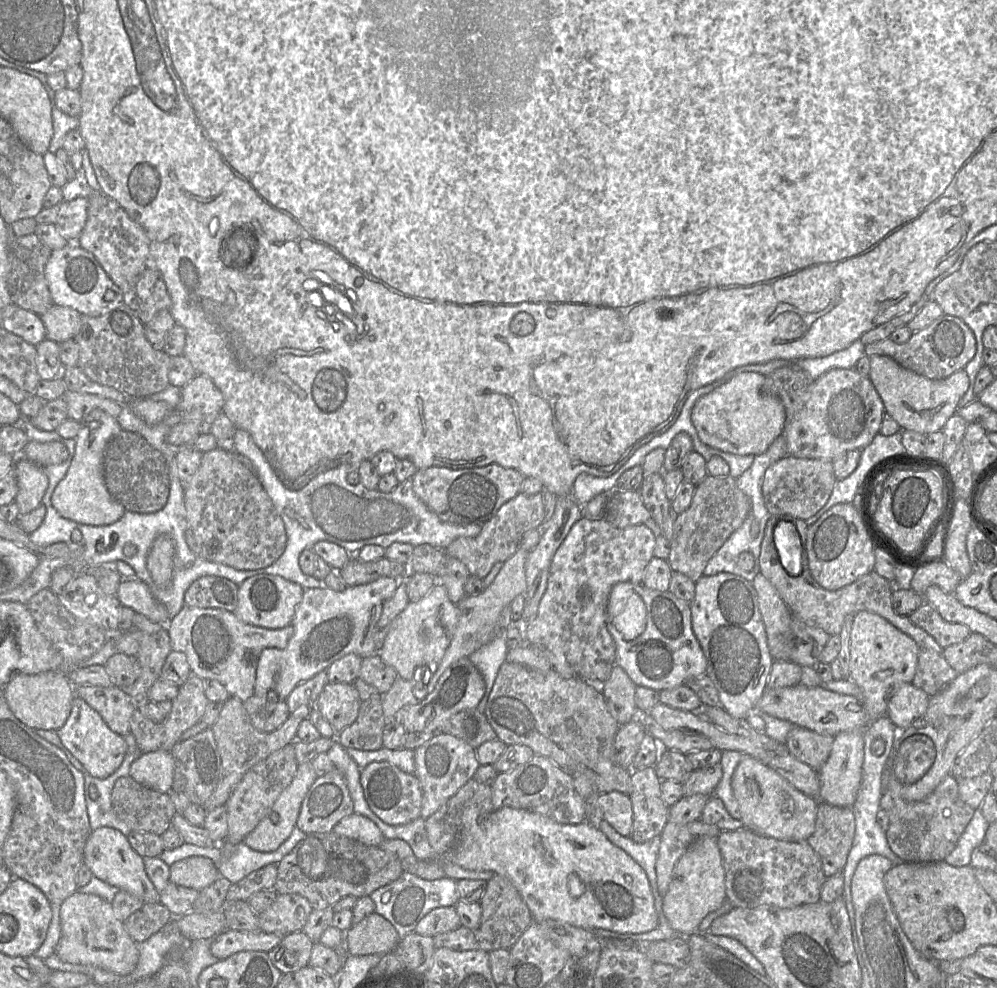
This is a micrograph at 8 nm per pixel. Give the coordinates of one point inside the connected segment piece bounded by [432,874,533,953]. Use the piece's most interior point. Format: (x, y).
(505, 916)

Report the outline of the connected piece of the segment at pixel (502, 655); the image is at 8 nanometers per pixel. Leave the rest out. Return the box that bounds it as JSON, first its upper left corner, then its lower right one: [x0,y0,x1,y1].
[469,630,509,713]

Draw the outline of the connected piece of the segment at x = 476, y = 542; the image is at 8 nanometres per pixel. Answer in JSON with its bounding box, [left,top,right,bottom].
[445,493,545,579]

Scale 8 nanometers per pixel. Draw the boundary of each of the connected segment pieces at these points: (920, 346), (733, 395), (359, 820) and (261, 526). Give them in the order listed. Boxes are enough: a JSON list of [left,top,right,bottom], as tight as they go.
[[865,314,976,380],[691,372,786,456],[332,812,385,847],[184,448,285,570]]

